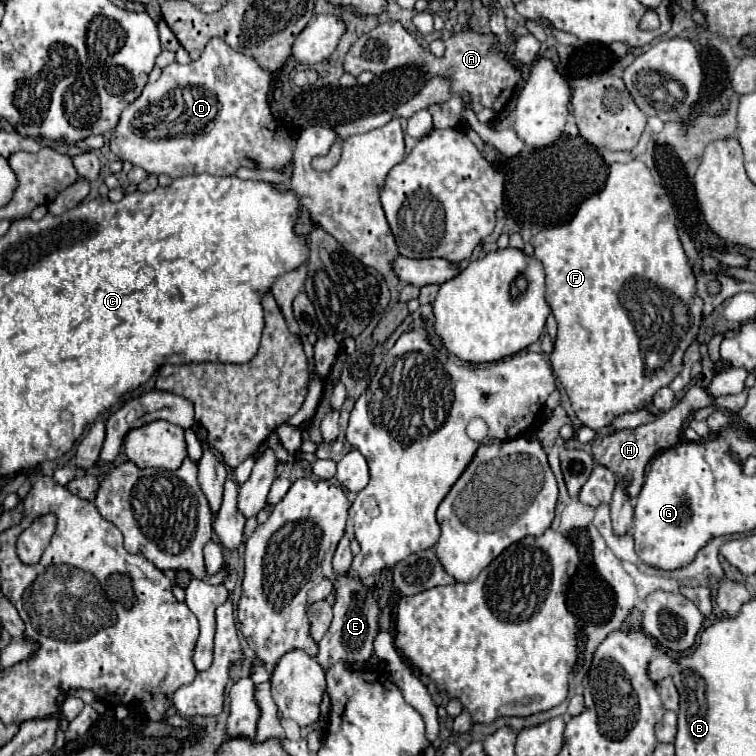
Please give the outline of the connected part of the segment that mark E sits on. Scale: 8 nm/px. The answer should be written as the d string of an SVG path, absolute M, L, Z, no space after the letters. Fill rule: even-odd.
M346 574L336 580L336 604L334 604L334 620L328 634L320 640L320 650L316 654L318 664L328 670L336 662L366 662L372 656L372 644L378 634L378 618L380 608L376 604L374 592L366 590L360 580L352 580Z

